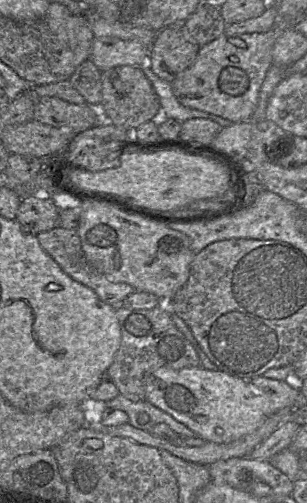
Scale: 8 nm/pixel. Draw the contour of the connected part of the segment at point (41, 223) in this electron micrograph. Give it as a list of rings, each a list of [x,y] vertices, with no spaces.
[[[36,196],[21,197],[16,220],[25,233],[38,235],[59,226],[60,209],[52,199]]]

